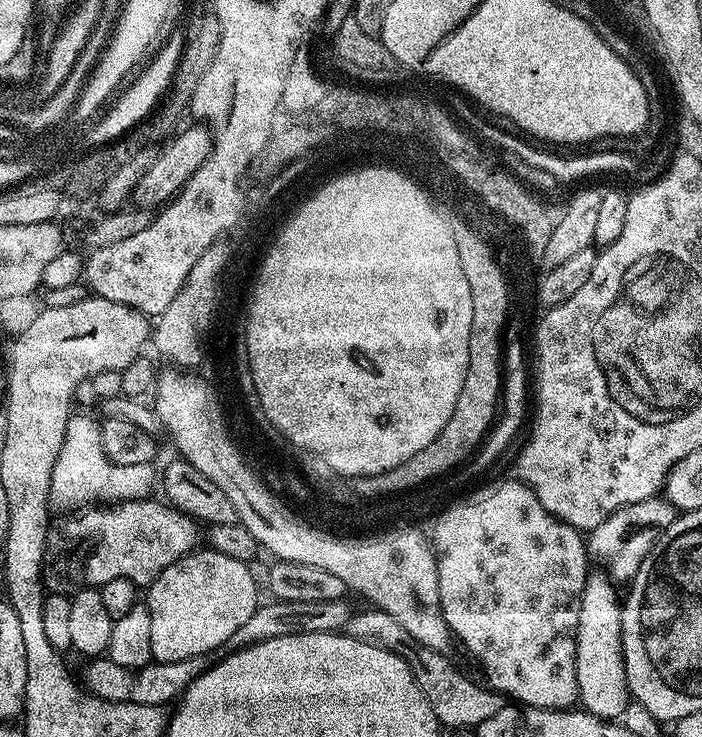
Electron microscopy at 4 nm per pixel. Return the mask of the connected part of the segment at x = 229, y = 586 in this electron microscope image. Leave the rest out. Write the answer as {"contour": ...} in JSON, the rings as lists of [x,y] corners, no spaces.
{"contour":[[[211,550],[194,551],[166,566],[146,588],[153,661],[182,662],[222,646],[258,606],[252,570],[238,558],[226,558],[226,554]]]}

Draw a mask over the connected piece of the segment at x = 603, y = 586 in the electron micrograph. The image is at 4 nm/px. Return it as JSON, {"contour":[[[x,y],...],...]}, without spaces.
{"contour":[[[593,571],[589,575],[584,584],[584,593],[578,601],[580,613],[576,631],[576,681],[578,700],[583,711],[592,712],[602,720],[615,721],[630,705],[620,637],[622,600],[619,595],[616,597],[617,585],[603,571],[600,572]]]}

